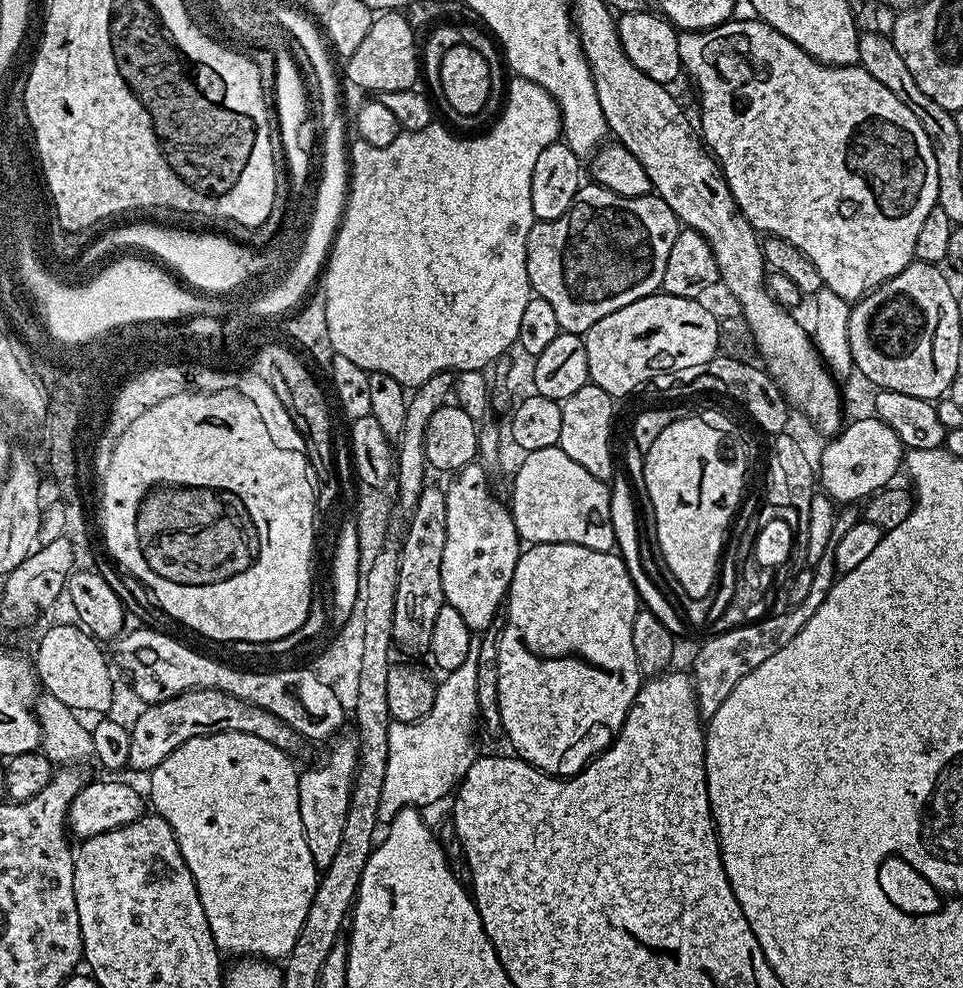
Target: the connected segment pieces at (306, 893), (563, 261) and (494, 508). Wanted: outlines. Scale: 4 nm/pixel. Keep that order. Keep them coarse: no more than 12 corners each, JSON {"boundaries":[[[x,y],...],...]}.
{"boundaries":[[[195,736],[147,777],[221,953],[283,961],[318,869],[287,752]],[[595,182],[526,242],[561,332],[661,291],[682,230]],[[473,462],[446,488],[444,603],[493,627],[522,551]]]}

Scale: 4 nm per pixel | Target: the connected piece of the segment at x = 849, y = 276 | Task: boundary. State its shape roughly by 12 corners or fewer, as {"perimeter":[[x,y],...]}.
{"perimeter":[[761,19],[681,31],[757,233],[855,302],[938,206],[922,122]]}

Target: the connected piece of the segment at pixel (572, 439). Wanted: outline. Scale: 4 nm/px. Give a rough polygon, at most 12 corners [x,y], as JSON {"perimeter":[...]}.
{"perimeter":[[586,383],[562,401],[558,447],[608,482],[614,398]]}

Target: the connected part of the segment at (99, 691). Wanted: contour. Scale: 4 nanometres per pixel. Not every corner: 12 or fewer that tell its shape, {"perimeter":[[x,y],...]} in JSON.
{"perimeter":[[79,623],[52,624],[39,687],[77,714],[112,704],[110,660]]}

